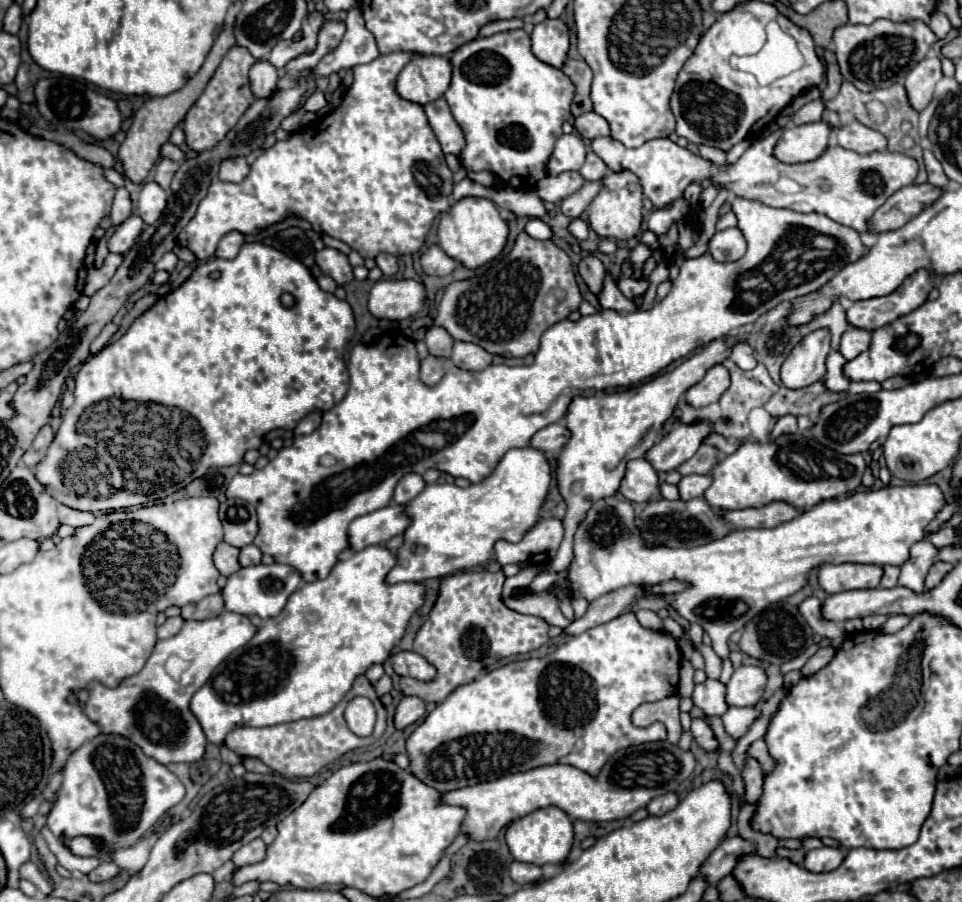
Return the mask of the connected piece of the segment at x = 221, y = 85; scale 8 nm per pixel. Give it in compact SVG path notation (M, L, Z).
M233 46L231 52L227 52L227 56L219 64L211 84L207 84L203 96L199 96L199 100L193 104L193 108L187 112L187 116L181 124L185 130L185 136L187 136L187 144L195 152L205 150L205 136L225 136L237 124L237 120L243 116L243 112L255 102L253 92L249 88L249 70L255 64L257 64L257 60L249 52L243 52L243 48Z

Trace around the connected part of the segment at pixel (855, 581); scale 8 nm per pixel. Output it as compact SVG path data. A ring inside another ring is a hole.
M823 564L819 568L819 586L827 594L855 588L877 588L883 568L875 564Z

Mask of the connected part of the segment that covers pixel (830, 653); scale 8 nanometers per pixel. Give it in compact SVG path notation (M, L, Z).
M831 646L821 648L821 650L817 650L817 652L807 660L807 664L801 668L801 674L803 674L803 676L813 676L813 674L819 672L821 668L825 668L833 658L835 658L835 648L831 648Z

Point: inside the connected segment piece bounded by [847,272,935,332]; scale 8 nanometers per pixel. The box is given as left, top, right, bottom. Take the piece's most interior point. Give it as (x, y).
(869, 315)

